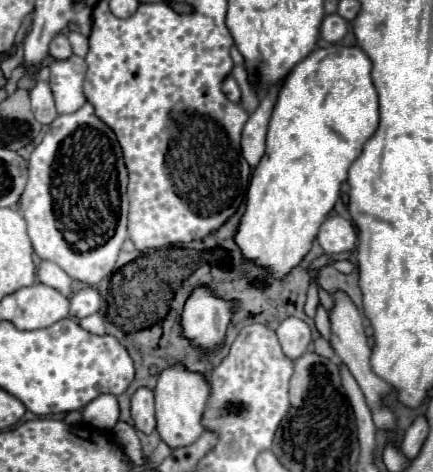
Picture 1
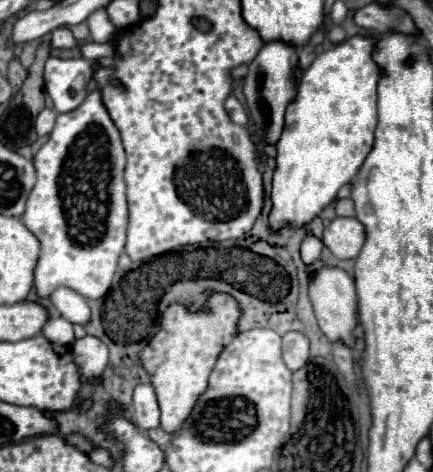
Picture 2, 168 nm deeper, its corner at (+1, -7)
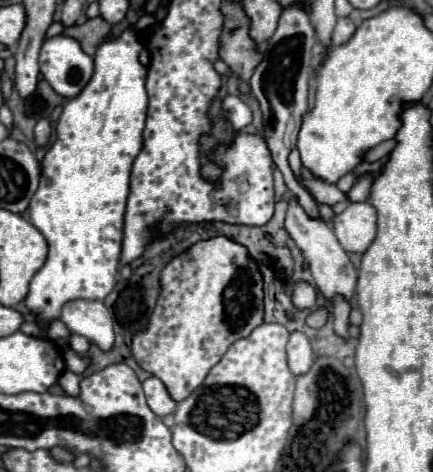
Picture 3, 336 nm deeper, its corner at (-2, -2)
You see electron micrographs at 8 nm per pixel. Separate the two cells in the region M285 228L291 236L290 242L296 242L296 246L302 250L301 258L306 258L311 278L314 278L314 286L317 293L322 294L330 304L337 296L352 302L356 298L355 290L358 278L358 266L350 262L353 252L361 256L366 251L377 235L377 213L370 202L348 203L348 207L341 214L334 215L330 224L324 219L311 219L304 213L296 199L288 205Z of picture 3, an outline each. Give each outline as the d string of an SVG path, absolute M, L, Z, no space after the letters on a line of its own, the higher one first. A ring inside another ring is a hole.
M292 199L286 213L285 228L291 236L290 242L292 244L296 242L296 246L302 250L301 258L306 258L306 262L308 262L307 268L310 268L310 272L312 272L311 278L314 278L317 293L322 294L330 304L335 301L337 296L342 296L344 300L352 302L356 298L358 266L356 264L352 266L352 262L350 262L352 256L340 246L332 226L324 219L309 218L299 206L299 202Z
M368 201L348 203L348 207L341 214L334 215L331 226L338 243L346 253L354 255L353 252L357 252L356 255L361 256L377 235L377 213Z

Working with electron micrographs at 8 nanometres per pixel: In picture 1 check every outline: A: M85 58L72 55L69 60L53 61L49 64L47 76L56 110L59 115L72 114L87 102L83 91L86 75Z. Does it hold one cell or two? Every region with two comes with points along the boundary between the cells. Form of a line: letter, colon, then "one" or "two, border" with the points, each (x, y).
A: one

